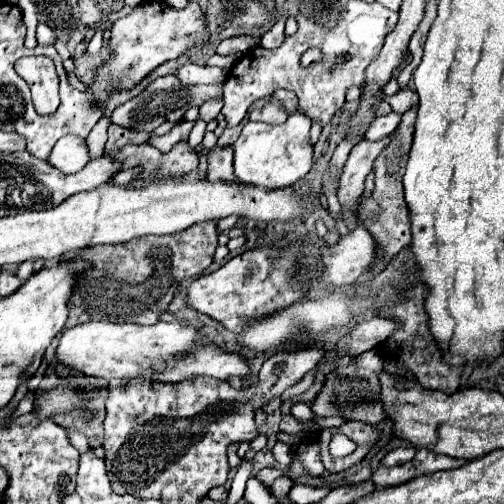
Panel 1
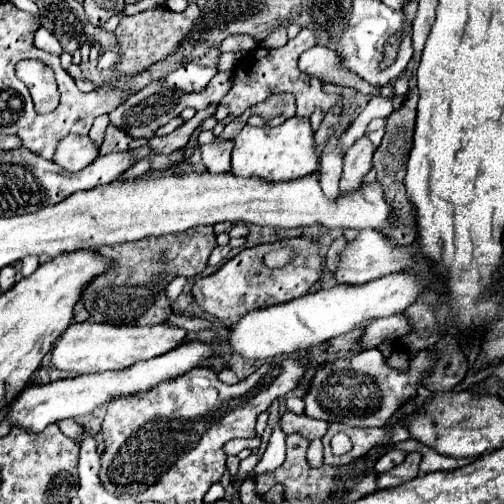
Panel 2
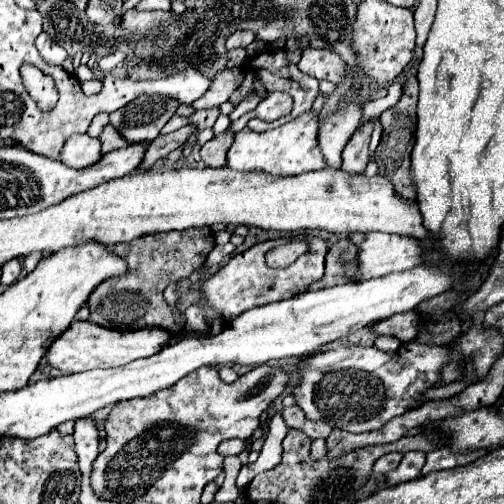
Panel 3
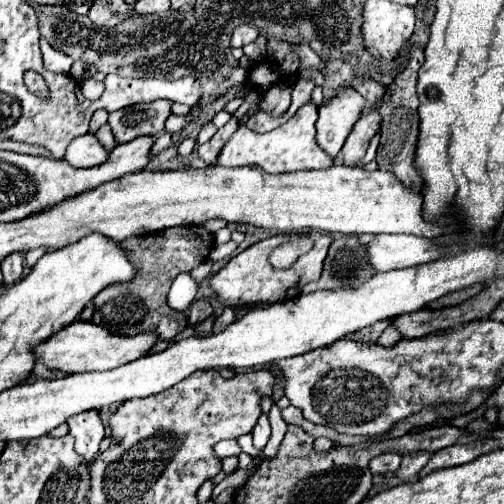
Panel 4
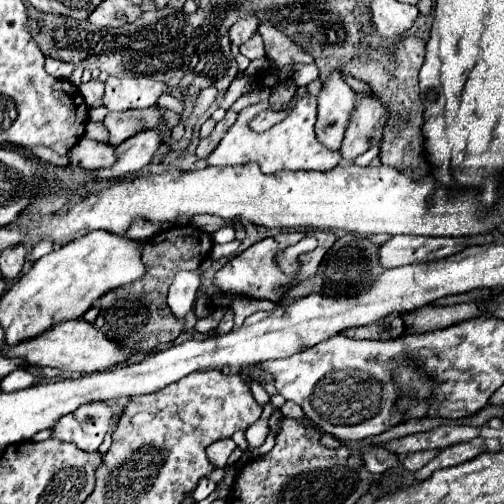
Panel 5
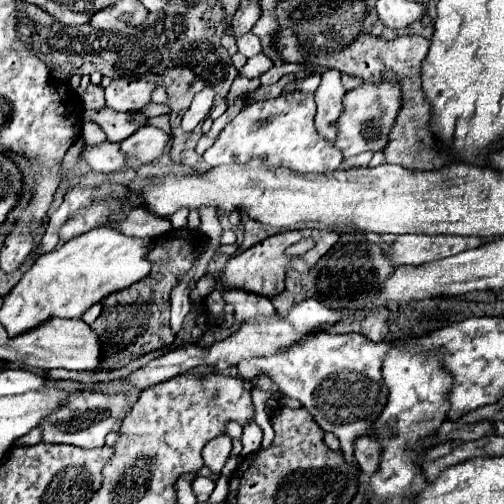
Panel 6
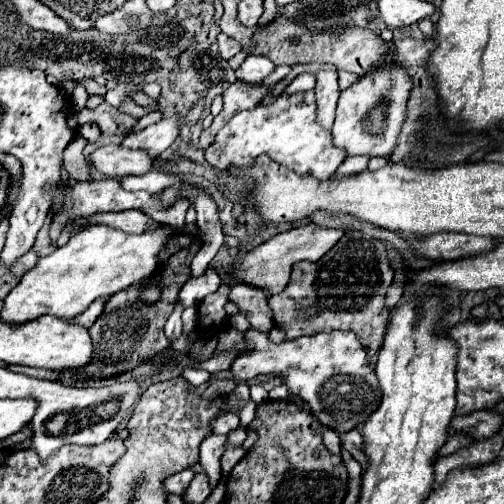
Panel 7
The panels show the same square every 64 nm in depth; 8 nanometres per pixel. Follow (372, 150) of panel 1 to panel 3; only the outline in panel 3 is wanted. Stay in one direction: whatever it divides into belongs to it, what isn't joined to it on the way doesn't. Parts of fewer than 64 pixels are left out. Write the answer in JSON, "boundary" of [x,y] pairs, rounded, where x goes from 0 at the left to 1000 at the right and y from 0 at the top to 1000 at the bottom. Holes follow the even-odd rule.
{"boundary":[[[726,242],[687,286],[679,302],[679,333],[683,341],[694,341],[698,349],[722,345],[730,321],[734,321],[734,302],[730,302],[730,282],[734,282],[734,262],[738,262],[738,242]]]}

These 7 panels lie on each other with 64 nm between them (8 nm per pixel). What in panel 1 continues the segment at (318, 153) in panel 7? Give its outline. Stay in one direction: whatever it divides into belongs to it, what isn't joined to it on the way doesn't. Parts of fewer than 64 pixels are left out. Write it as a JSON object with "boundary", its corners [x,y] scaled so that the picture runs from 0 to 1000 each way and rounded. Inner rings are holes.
{"boundary":[[[579,222],[575,234],[556,250],[516,246],[516,242],[492,242],[476,274],[464,282],[464,345],[480,365],[500,365],[524,377],[552,377],[579,369],[595,353],[603,353],[619,325],[619,290],[611,274],[619,238],[599,222]]]}

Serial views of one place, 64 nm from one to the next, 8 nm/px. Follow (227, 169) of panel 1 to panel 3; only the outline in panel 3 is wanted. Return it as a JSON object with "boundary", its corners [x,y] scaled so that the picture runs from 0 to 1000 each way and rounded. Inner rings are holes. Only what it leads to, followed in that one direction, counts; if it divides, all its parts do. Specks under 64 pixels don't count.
{"boundary":[[[440,262],[429,274],[421,274],[417,282],[409,282],[401,290],[401,298],[397,298],[405,325],[417,329],[417,333],[448,329],[448,302],[452,302],[452,294],[460,286],[460,274],[464,274],[460,262]]]}

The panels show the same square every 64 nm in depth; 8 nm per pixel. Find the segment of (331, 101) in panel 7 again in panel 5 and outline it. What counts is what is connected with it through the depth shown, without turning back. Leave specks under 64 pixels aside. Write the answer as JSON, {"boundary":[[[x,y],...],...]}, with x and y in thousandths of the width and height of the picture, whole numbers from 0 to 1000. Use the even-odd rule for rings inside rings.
{"boundary":[[[675,143],[659,147],[659,155],[643,167],[631,190],[631,238],[627,238],[627,270],[647,294],[675,298],[683,258],[694,242],[702,210],[706,210],[706,183],[679,159]]]}

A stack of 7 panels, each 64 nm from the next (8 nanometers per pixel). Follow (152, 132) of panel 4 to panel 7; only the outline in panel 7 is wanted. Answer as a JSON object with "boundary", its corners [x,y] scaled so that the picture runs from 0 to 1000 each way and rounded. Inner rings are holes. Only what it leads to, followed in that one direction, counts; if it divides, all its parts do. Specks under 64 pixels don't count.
{"boundary":[[[202,202],[188,216],[165,216],[153,224],[153,240],[157,248],[190,244],[198,250],[202,266],[210,266],[210,270],[250,270],[274,242],[270,234],[238,222],[234,214],[218,210],[214,202]]]}

